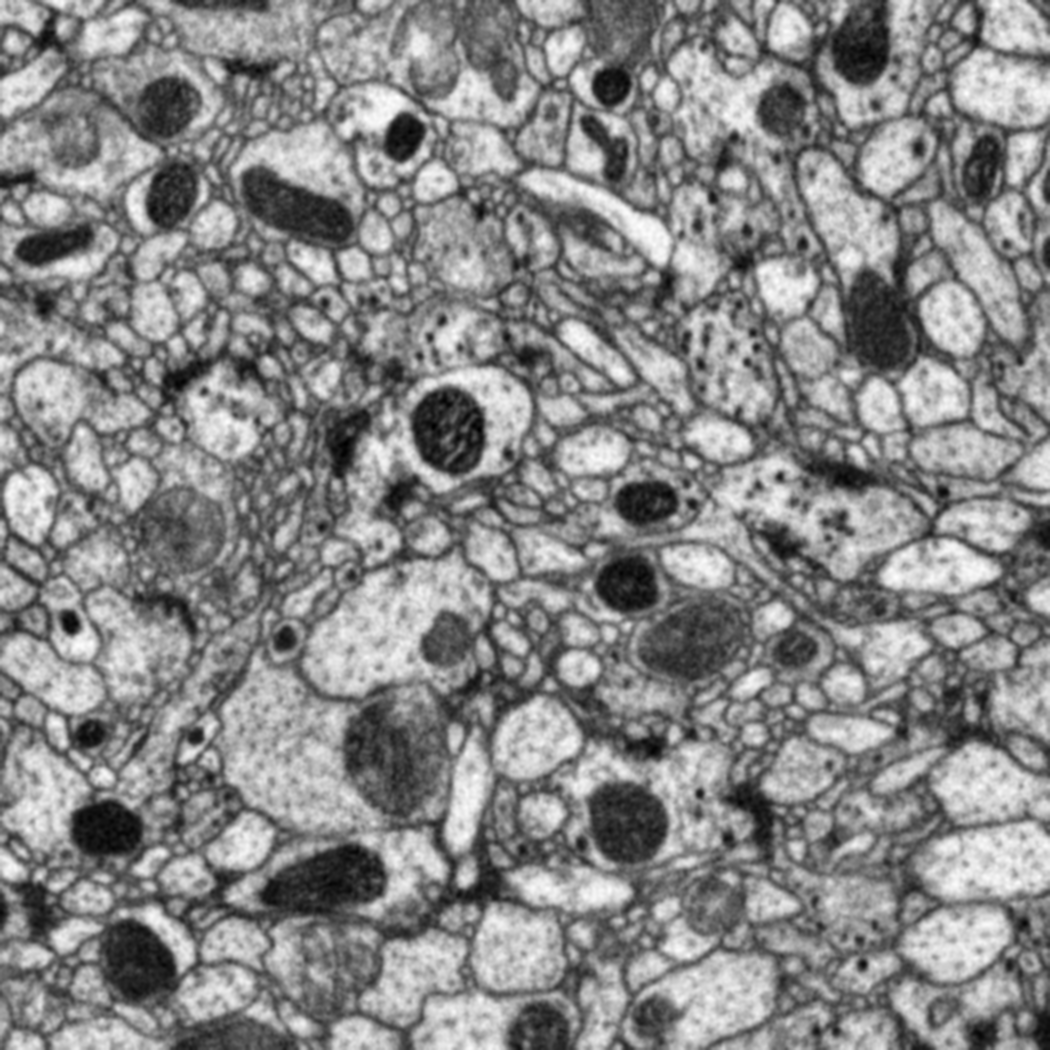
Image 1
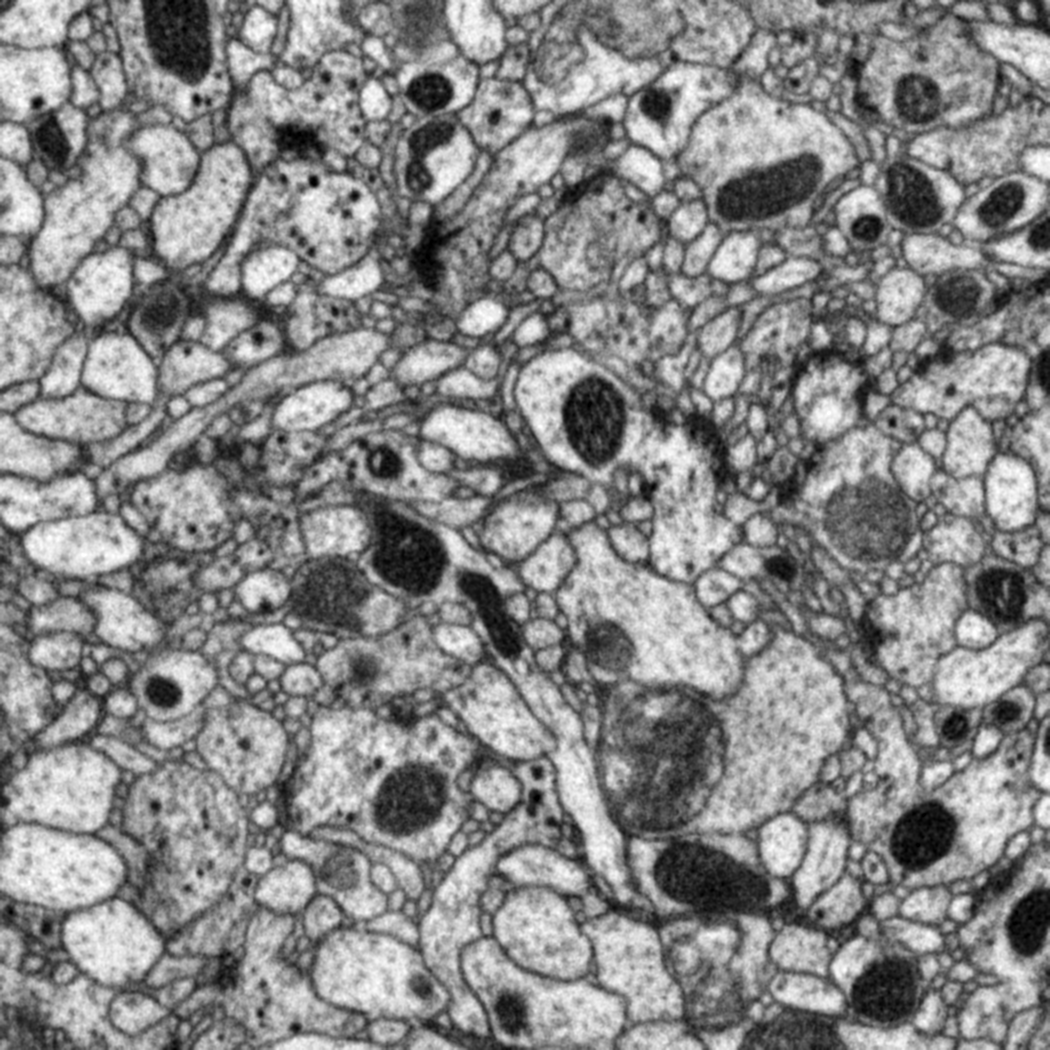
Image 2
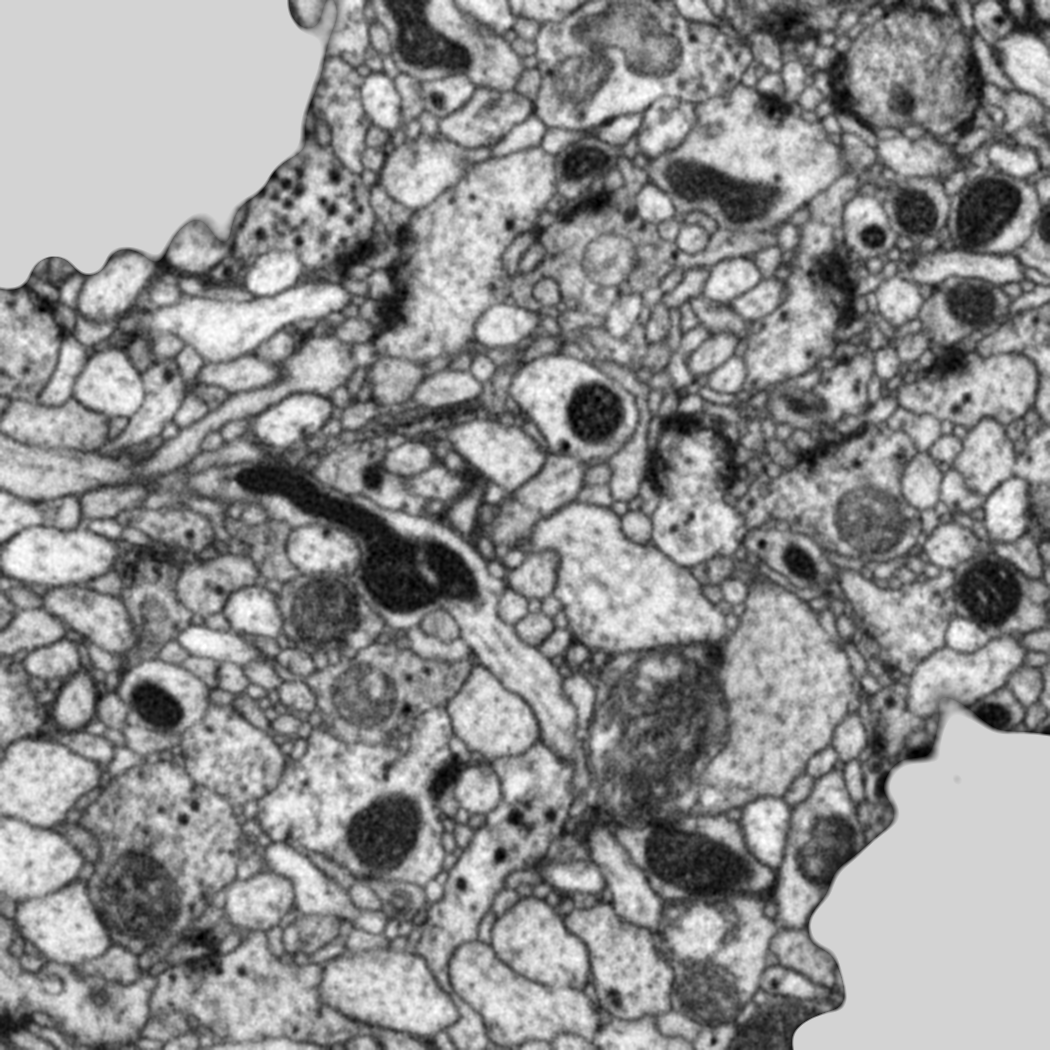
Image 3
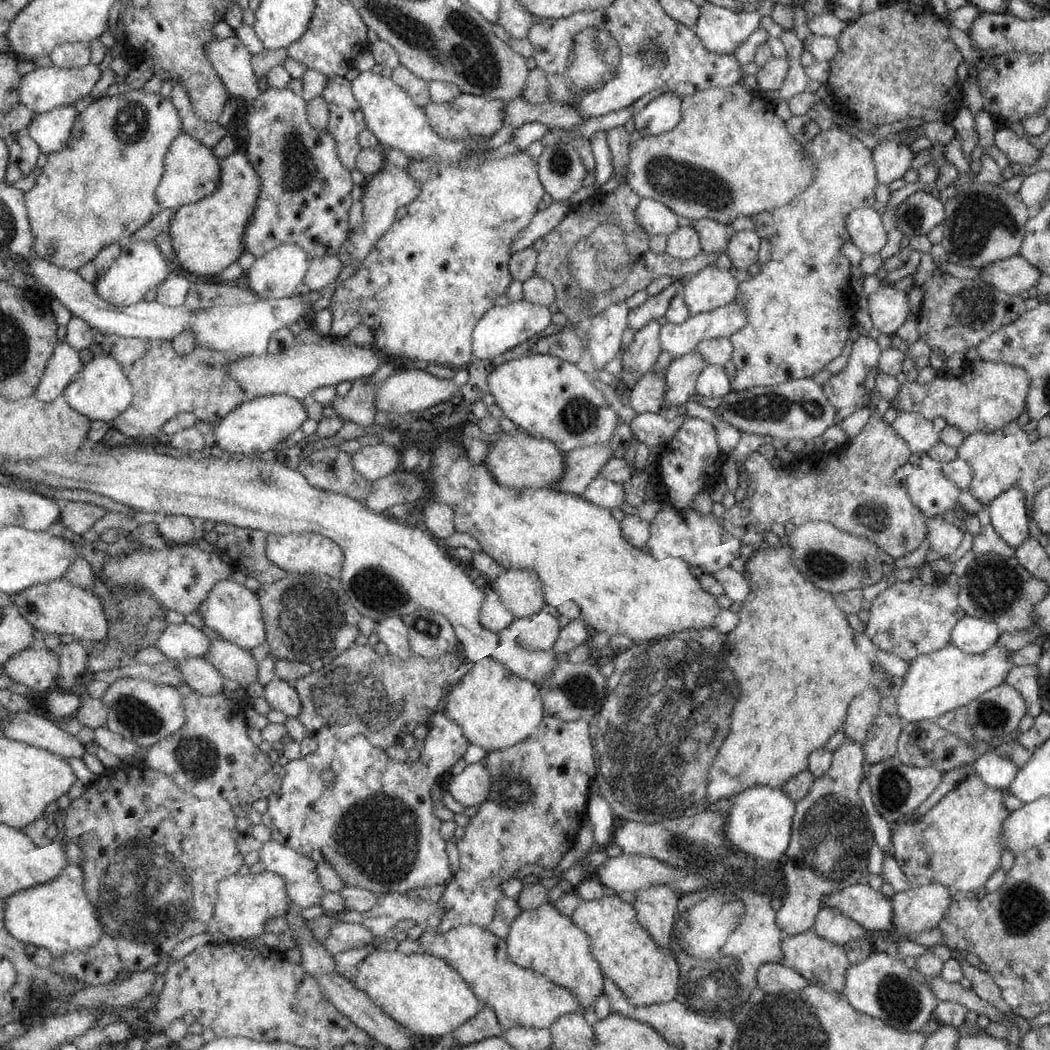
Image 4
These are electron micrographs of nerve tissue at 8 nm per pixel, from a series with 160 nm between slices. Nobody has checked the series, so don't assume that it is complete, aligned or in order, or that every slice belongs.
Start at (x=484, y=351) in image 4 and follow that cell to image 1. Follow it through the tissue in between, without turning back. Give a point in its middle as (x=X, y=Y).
(x=580, y=338)

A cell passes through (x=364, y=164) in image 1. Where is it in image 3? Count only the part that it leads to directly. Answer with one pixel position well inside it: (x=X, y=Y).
(x=664, y=124)

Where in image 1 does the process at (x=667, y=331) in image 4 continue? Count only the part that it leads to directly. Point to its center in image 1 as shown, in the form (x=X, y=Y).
(x=247, y=276)

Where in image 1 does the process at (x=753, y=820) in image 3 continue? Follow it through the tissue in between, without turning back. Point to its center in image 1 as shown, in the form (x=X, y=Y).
(x=246, y=844)

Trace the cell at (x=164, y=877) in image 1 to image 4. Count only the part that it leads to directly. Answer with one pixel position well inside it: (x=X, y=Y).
(x=830, y=925)

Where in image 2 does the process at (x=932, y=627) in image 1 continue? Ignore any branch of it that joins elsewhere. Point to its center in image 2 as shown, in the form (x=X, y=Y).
(x=64, y=614)

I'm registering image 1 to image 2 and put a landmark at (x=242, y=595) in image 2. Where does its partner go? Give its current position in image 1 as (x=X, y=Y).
(x=803, y=619)

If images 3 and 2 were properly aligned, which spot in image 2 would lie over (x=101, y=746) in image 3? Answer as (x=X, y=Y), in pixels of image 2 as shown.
(x=107, y=746)

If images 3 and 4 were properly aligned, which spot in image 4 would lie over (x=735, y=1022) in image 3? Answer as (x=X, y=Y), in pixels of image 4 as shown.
(x=744, y=1018)

